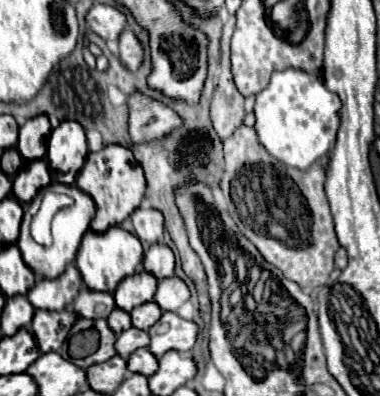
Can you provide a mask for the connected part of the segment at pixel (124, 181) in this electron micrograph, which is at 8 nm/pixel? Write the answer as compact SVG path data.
M111 144L101 148L99 152L91 152L89 158L85 158L85 166L77 174L75 180L77 188L81 188L85 194L89 194L95 202L95 218L91 220L93 232L105 232L111 226L119 226L125 218L133 214L133 210L141 204L145 196L145 176L141 166L135 162L129 148Z

